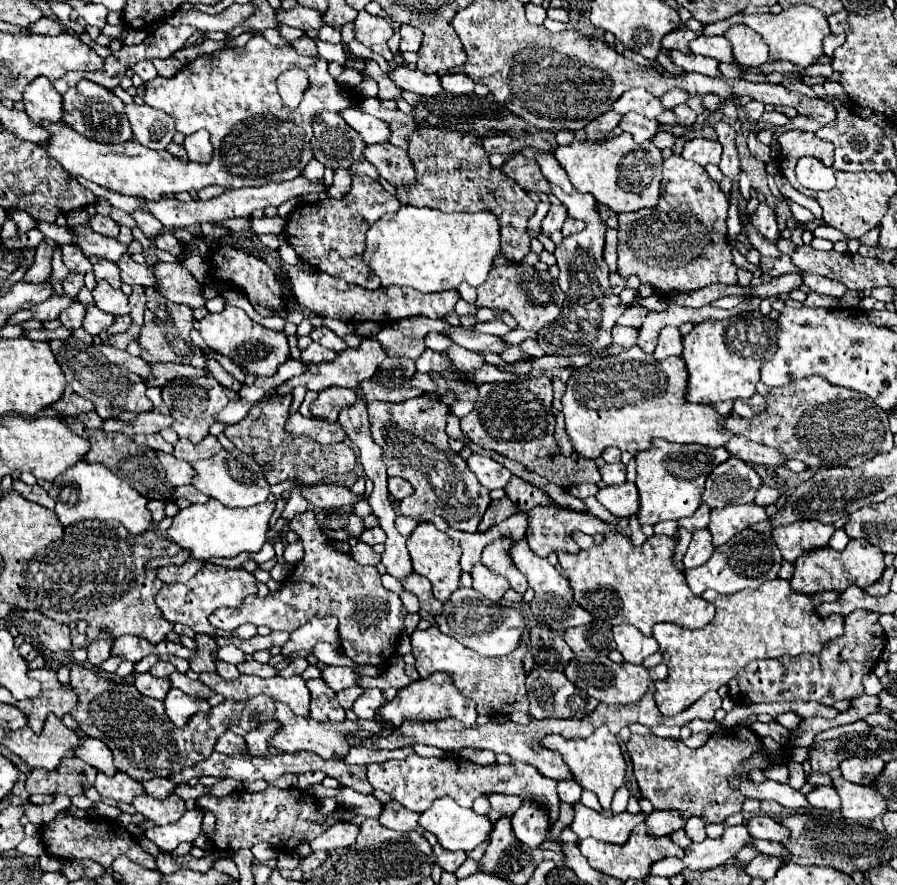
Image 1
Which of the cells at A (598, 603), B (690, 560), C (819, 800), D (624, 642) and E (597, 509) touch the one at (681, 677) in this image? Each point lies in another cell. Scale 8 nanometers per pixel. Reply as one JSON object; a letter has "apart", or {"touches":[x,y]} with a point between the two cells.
{"A":{"touches":[688,627]},"B":"apart","C":"apart","D":{"touches":[655,652]},"E":"apart"}

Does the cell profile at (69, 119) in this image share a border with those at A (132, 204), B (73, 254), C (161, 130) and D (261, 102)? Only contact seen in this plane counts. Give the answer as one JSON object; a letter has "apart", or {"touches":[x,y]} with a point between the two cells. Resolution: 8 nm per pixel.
{"A":"apart","B":"apart","C":{"touches":[129,122]},"D":{"touches":[92,139]}}

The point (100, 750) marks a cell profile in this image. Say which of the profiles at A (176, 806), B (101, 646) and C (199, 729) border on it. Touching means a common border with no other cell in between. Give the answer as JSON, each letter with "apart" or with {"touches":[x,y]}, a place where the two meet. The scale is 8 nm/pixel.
{"A":"apart","B":"apart","C":{"touches":[107,747]}}

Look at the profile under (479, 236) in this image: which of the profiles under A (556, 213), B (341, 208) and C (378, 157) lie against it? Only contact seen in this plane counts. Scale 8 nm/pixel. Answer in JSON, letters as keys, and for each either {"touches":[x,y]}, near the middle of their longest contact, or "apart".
{"A":"apart","B":{"touches":[365,245]},"C":"apart"}

